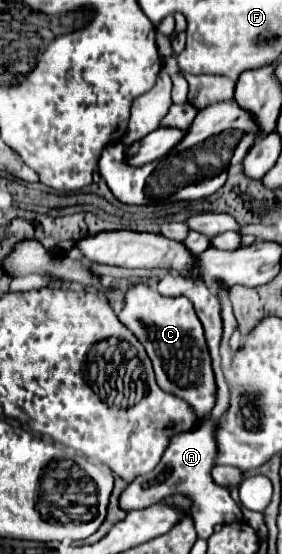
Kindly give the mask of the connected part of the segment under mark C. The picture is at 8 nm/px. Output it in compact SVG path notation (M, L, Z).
M137 285L125 293L125 307L119 313L119 319L129 327L137 339L147 349L147 355L153 363L157 385L197 407L199 415L205 415L213 409L217 397L215 373L211 367L209 347L205 343L201 321L189 299L185 297L163 297L151 291L145 285Z

